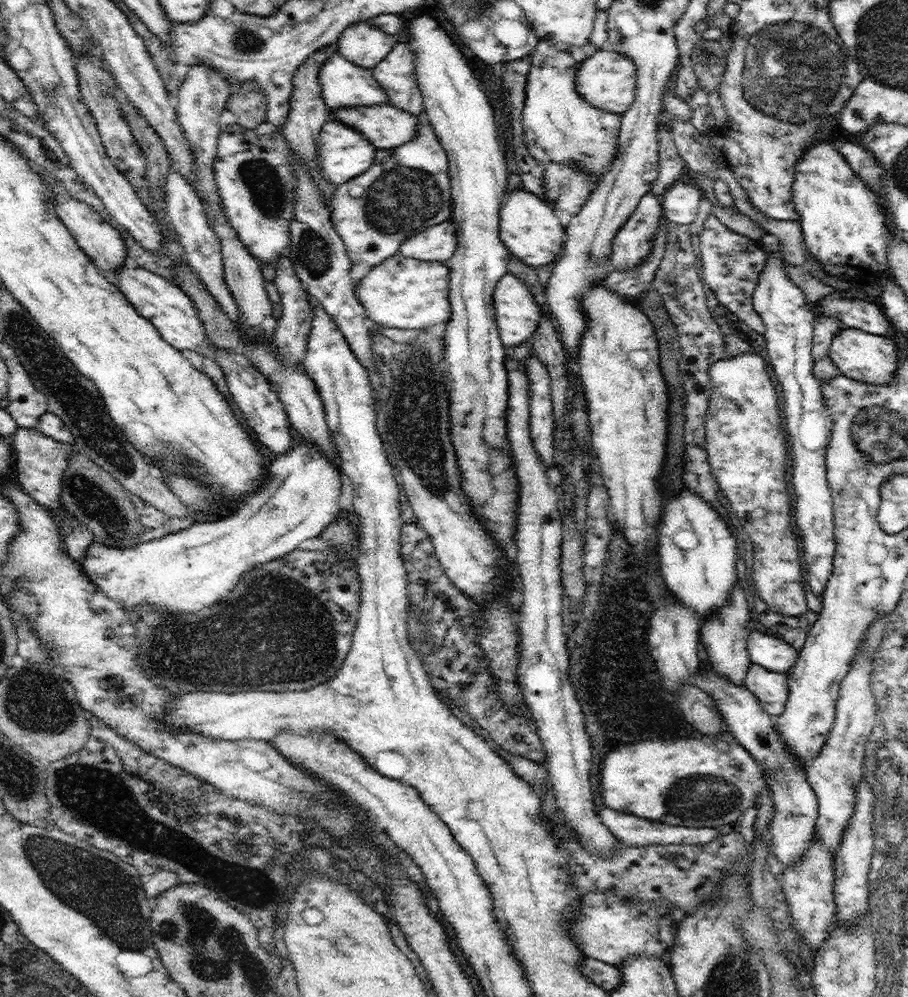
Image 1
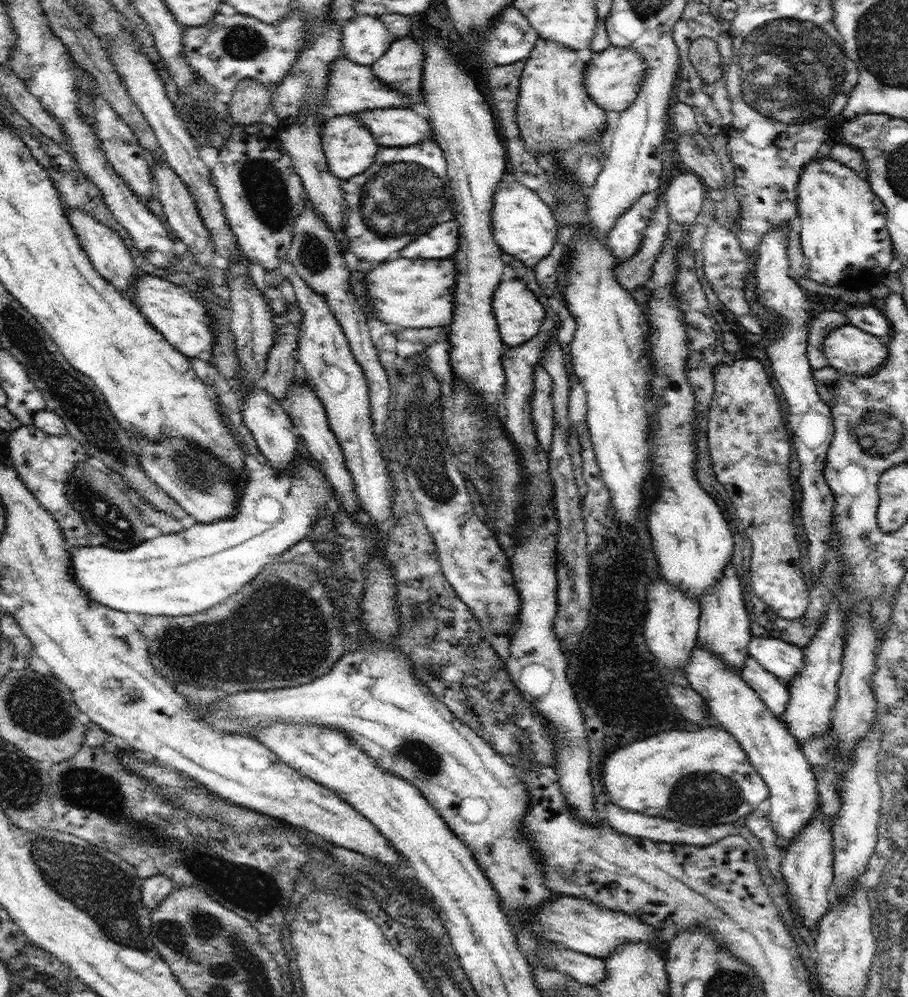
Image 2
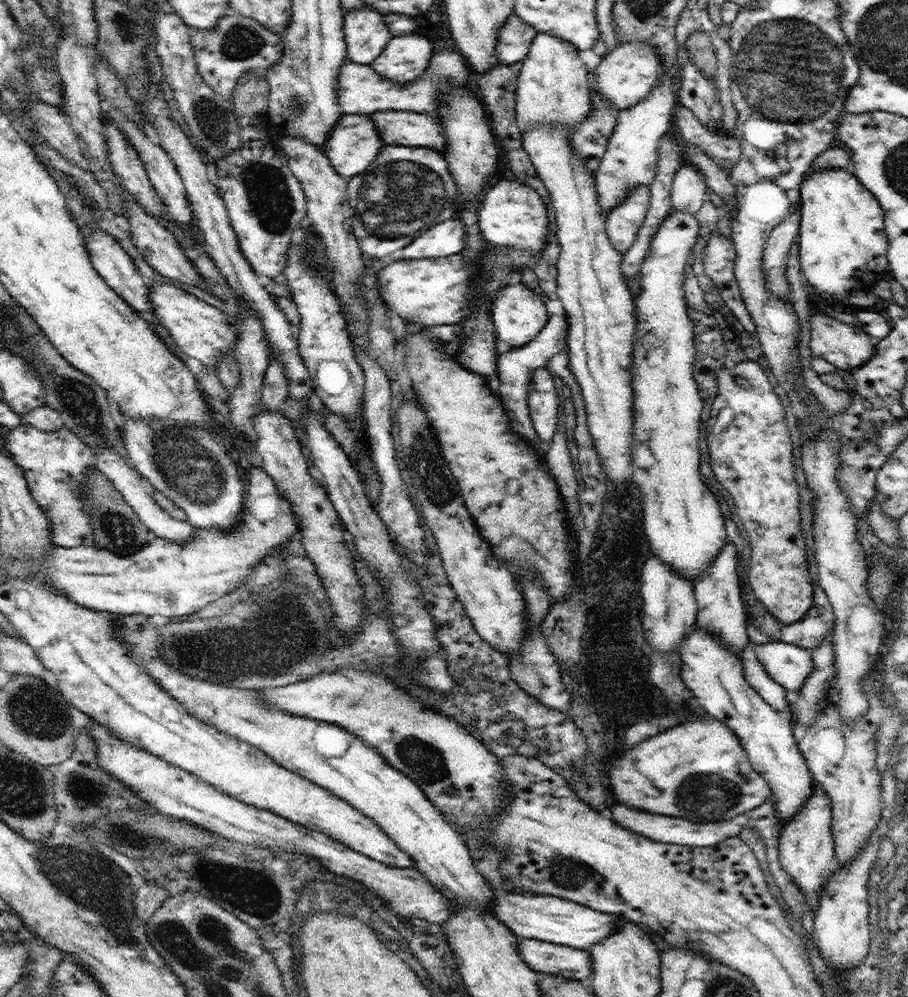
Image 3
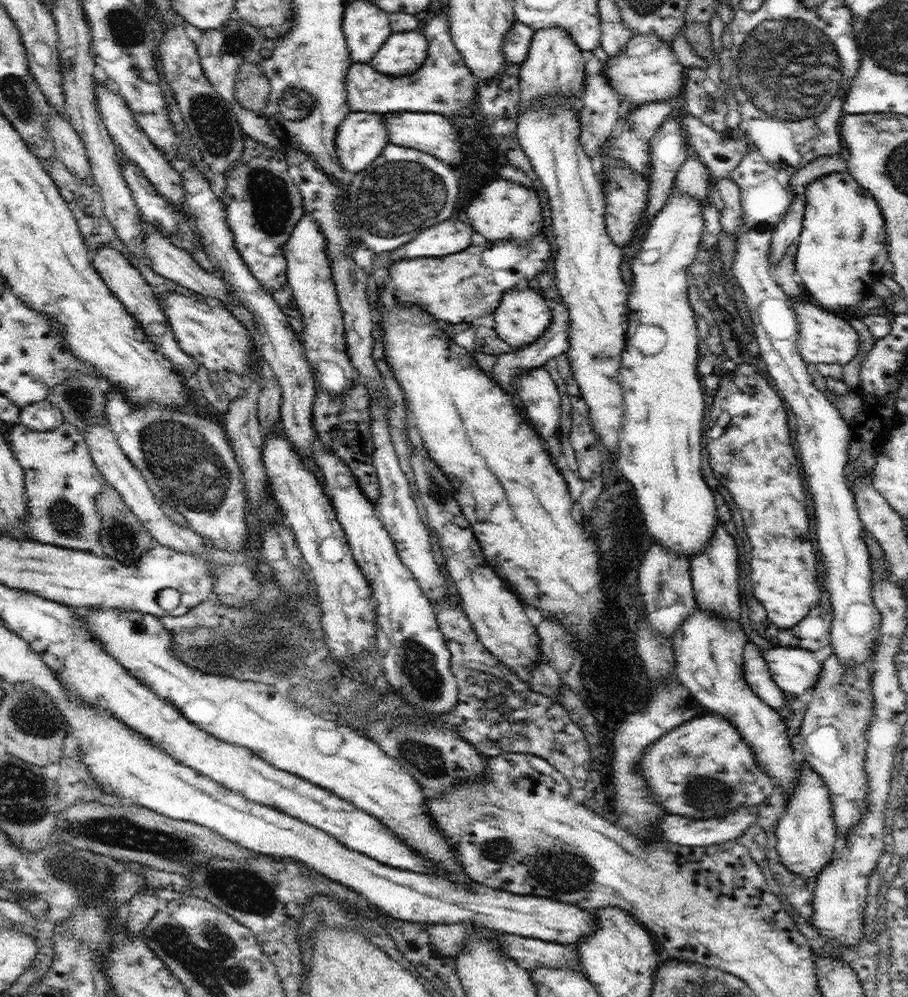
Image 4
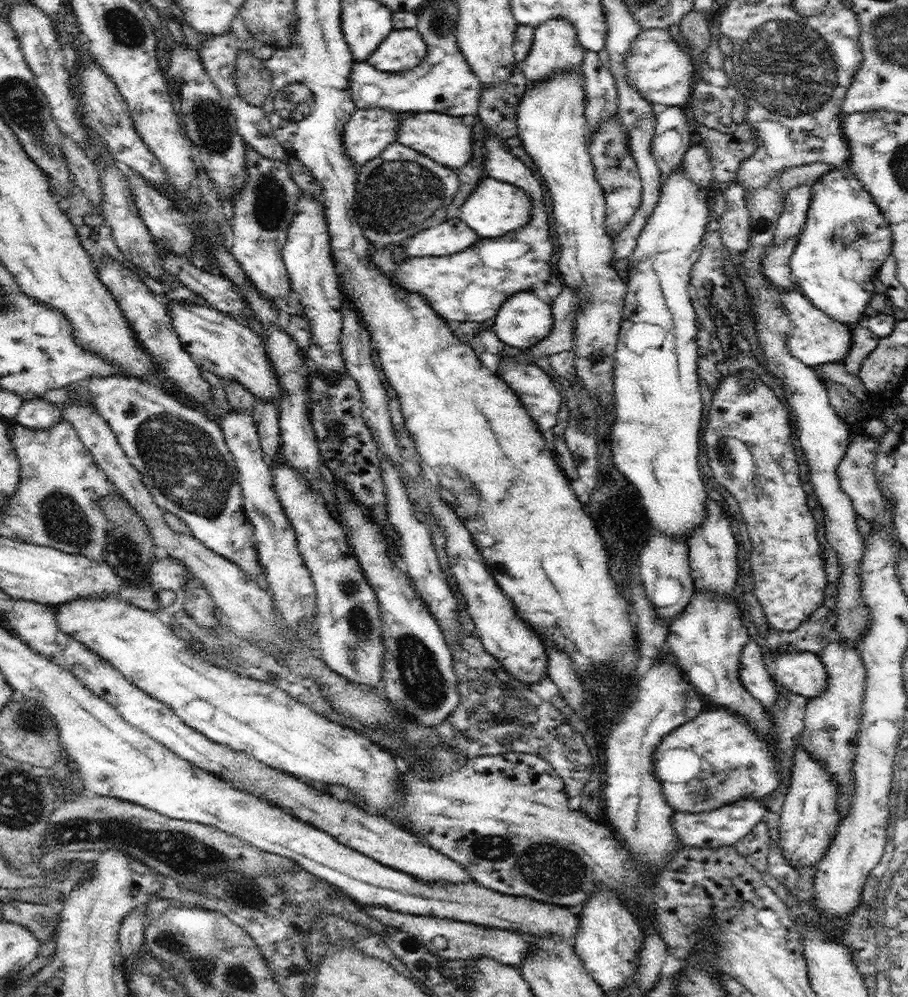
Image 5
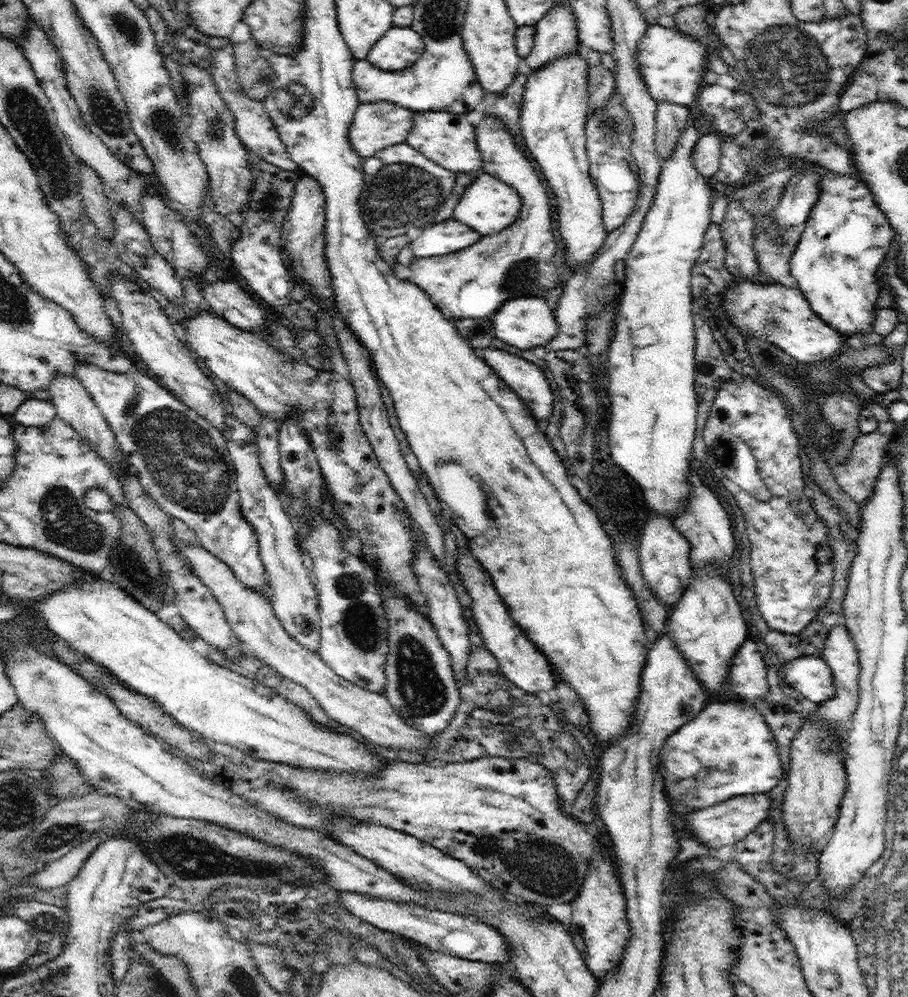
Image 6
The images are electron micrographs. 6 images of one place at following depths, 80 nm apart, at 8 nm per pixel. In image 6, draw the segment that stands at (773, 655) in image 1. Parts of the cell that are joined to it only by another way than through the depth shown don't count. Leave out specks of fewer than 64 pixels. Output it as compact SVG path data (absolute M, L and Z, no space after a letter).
M801 656L786 661L783 671L786 682L808 700L818 704L833 697L833 674L821 656Z

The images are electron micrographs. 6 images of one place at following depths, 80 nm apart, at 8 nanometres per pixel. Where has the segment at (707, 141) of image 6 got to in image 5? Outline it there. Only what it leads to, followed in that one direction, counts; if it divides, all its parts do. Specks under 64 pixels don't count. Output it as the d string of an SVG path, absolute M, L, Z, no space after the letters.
M694 143L684 155L683 171L688 180L702 188L710 188L713 180L713 170L709 159L709 148L700 143Z

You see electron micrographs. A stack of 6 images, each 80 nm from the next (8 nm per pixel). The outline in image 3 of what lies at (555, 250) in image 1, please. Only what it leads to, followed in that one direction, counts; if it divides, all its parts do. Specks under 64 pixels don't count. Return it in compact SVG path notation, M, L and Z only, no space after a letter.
M502 179L490 187L485 193L477 218L485 240L496 246L533 252L539 252L546 246L550 224L546 205L532 187L518 180Z

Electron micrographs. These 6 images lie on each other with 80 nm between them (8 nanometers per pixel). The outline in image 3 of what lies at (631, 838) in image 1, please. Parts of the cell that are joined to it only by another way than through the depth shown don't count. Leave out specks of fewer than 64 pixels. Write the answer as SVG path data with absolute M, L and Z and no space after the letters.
M624 804L612 806L612 816L614 816L614 821L620 827L636 832L638 835L647 836L661 843L681 844L688 847L712 847L715 844L724 842L726 839L738 837L744 828L748 828L750 824L748 823L746 814L740 814L730 820L720 820L712 823L694 823L690 820L639 811Z

